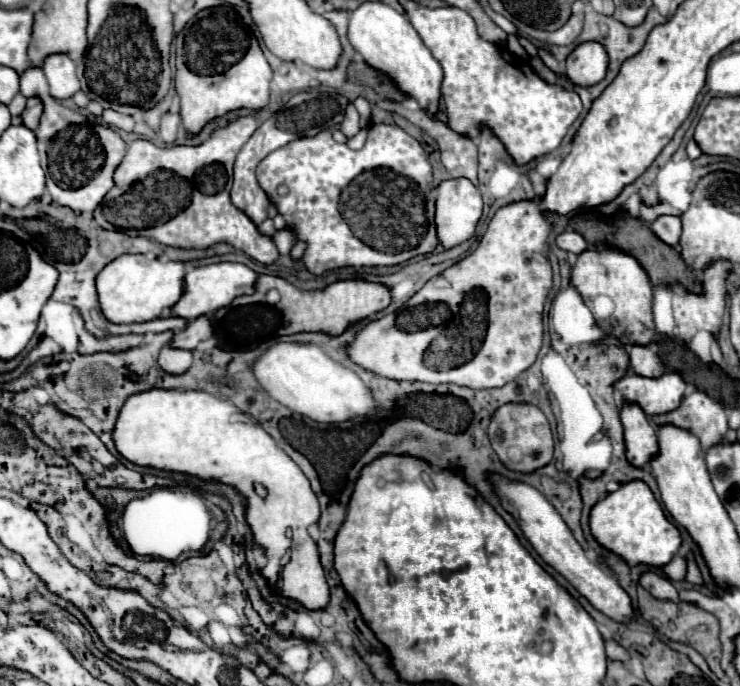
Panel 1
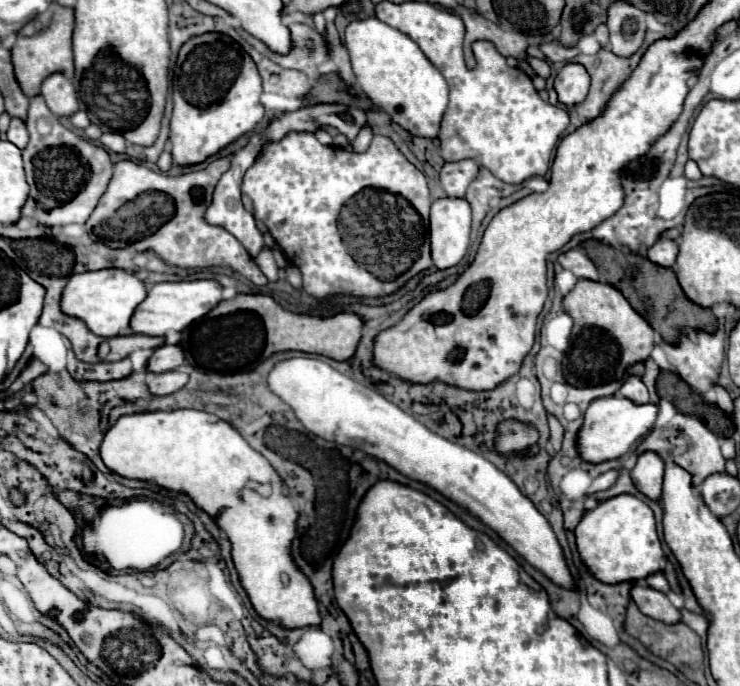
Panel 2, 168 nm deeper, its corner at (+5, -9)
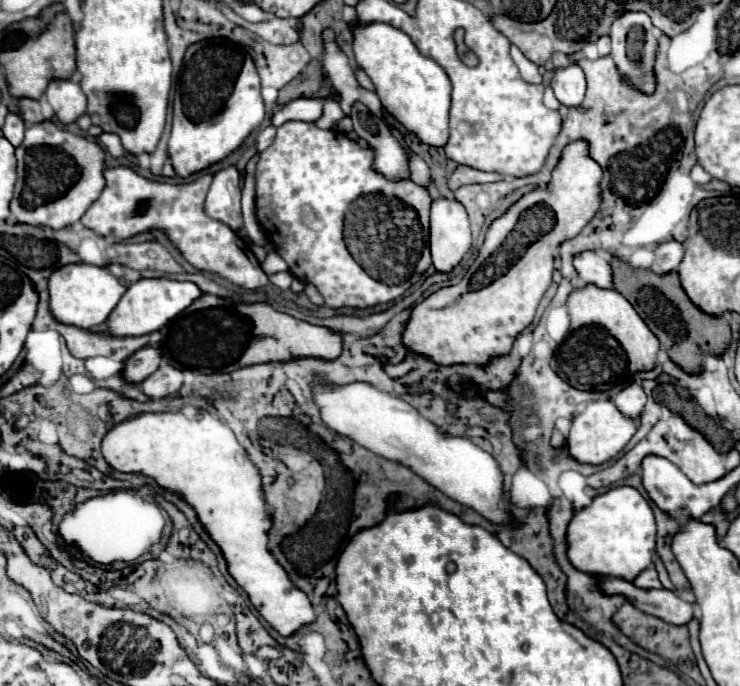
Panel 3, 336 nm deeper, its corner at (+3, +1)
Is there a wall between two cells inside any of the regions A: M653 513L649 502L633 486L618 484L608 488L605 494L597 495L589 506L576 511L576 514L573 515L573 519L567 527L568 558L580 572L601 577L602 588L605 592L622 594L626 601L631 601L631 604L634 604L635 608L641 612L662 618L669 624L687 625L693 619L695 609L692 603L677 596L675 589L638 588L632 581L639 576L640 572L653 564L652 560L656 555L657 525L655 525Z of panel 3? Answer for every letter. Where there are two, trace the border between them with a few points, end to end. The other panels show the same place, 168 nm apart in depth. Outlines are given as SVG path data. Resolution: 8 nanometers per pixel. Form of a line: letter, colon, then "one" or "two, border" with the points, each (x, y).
A: two, border (601, 577), (618, 576), (631, 581)

